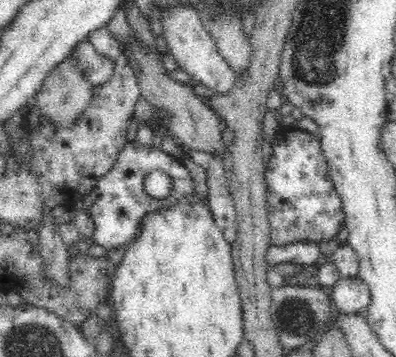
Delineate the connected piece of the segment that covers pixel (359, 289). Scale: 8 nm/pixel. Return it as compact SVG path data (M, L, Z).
M358 275L341 277L328 291L340 312L363 313L370 301L370 290Z

